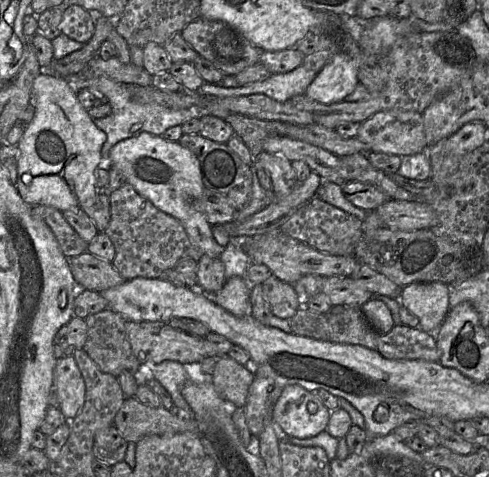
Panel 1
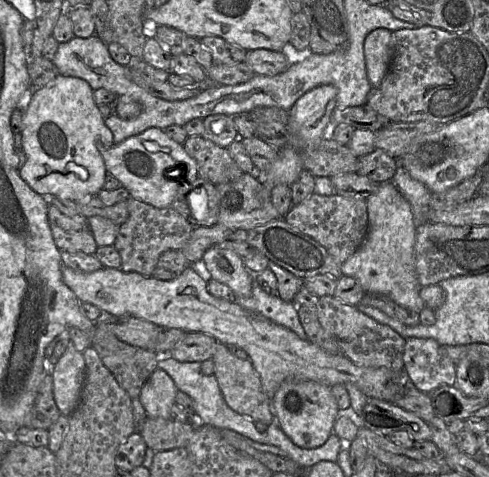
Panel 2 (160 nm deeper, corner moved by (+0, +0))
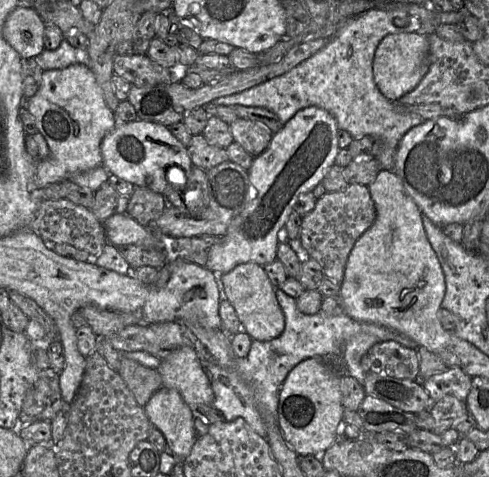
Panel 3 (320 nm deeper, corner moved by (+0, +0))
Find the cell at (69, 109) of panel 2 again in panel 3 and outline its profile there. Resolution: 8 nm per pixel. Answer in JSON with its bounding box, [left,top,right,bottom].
[26,64,118,189]

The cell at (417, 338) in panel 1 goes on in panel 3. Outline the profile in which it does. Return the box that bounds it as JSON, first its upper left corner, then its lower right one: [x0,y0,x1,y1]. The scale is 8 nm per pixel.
[422,368,472,402]

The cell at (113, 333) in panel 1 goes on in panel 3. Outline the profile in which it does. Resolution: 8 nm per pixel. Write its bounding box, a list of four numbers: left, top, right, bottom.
[118,355,163,406]

